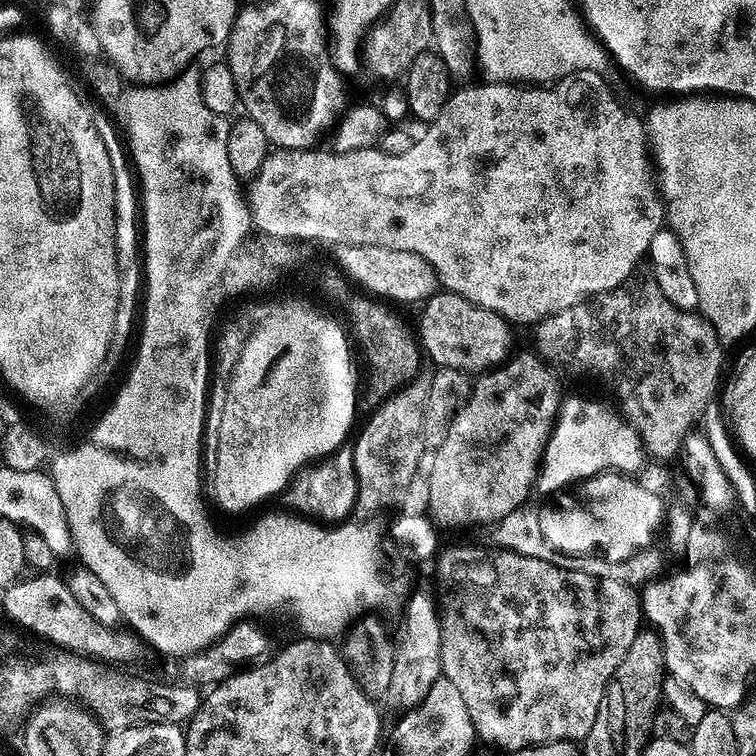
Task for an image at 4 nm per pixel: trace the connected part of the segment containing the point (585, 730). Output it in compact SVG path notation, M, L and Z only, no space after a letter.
M500 550L495 554L500 558L500 588L496 588L496 600L484 600L484 604L468 608L472 616L456 616L456 612L448 612L448 620L440 620L440 670L443 679L454 682L458 694L462 694L462 702L466 702L466 710L470 714L477 737L508 754L514 754L523 748L531 748L534 744L549 744L559 740L582 742L588 737L601 715L612 675L626 658L626 650L630 650L634 638L641 631L642 613L637 593L632 593L633 589L624 582L605 583L605 588L600 592L597 578L584 571L559 568L538 557L520 556L516 552Z

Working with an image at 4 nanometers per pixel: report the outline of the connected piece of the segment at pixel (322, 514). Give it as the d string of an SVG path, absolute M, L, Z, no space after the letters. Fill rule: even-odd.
M341 446L319 462L309 463L307 467L297 472L288 481L282 499L289 513L301 518L323 522L328 526L347 521L344 519L347 516L351 517L356 507L356 474L351 447Z

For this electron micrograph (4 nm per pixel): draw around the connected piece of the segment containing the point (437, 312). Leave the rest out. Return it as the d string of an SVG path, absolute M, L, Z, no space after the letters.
M443 290L437 291L429 296L422 304L420 312L420 338L418 338L419 347L423 355L433 360L433 365L442 368L453 368L459 372L469 374L480 374L485 370L490 370L495 366L502 364L509 353L508 349L508 331L509 325L503 317L497 316L495 312L487 312L484 308L477 307L468 300Z

